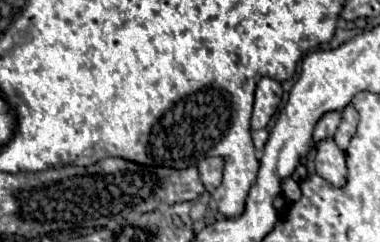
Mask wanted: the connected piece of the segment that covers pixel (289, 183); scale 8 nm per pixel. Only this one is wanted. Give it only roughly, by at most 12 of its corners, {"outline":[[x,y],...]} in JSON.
{"outline":[[283,178],[283,196],[291,202],[299,198],[299,184],[293,178]]}

